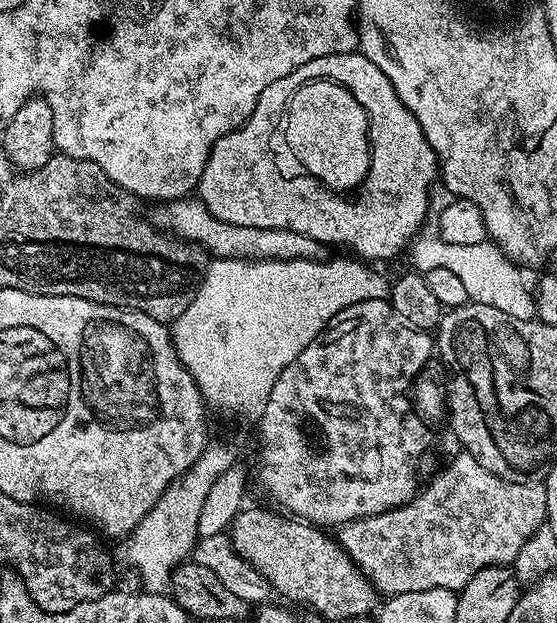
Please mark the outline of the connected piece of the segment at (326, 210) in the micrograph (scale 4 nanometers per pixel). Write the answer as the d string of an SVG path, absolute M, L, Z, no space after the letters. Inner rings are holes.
M359 51L351 53L332 53L319 59L311 59L311 63L303 63L295 71L291 71L283 79L275 79L271 87L266 87L255 103L255 111L235 131L223 135L211 147L211 155L207 159L207 167L203 167L203 175L195 190L199 200L208 207L211 215L228 225L235 227L259 227L260 229L281 229L281 221L277 221L277 209L301 209L297 213L297 232L305 229L305 235L321 242L322 246L341 245L346 250L357 245L358 258L365 253L373 253L373 263L377 263L377 253L389 253L393 258L404 254L411 242L418 236L417 228L425 221L429 213L429 188L439 177L437 156L423 135L423 127L419 127L419 119L407 111L403 99L391 87L391 79L371 63ZM325 78L336 81L347 89L359 101L369 120L370 167L363 182L363 188L356 194L354 201L340 192L332 192L315 178L308 175L301 177L281 177L273 157L269 154L269 136L273 128L278 128L286 111L289 97L298 89L299 83L319 81Z

